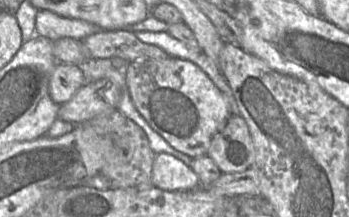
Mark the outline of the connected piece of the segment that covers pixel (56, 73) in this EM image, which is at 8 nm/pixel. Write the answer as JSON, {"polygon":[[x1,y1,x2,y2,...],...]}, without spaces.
{"polygon":[[57,62,49,81,50,97,61,105,69,101,84,84,81,66]]}

